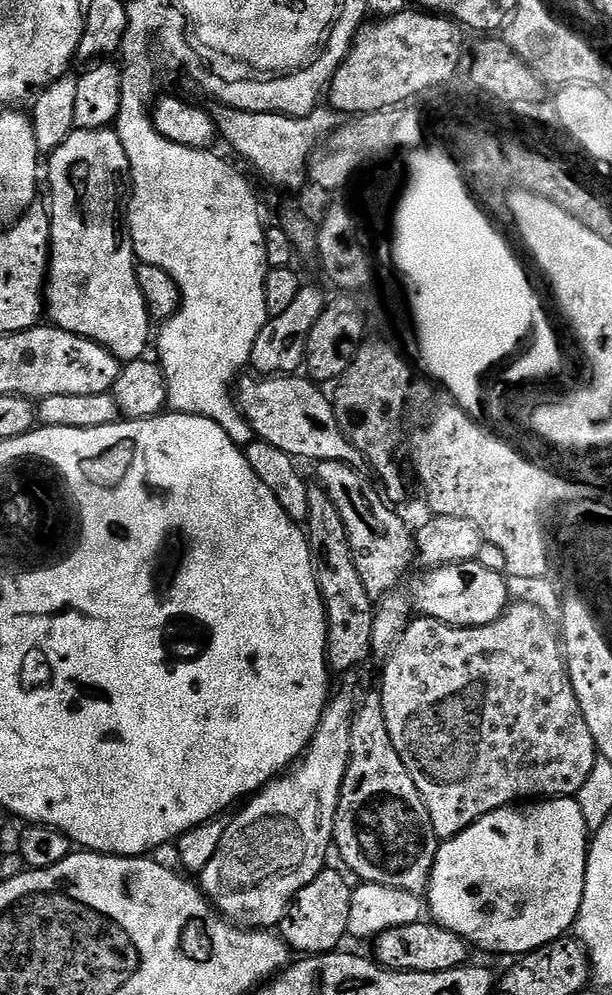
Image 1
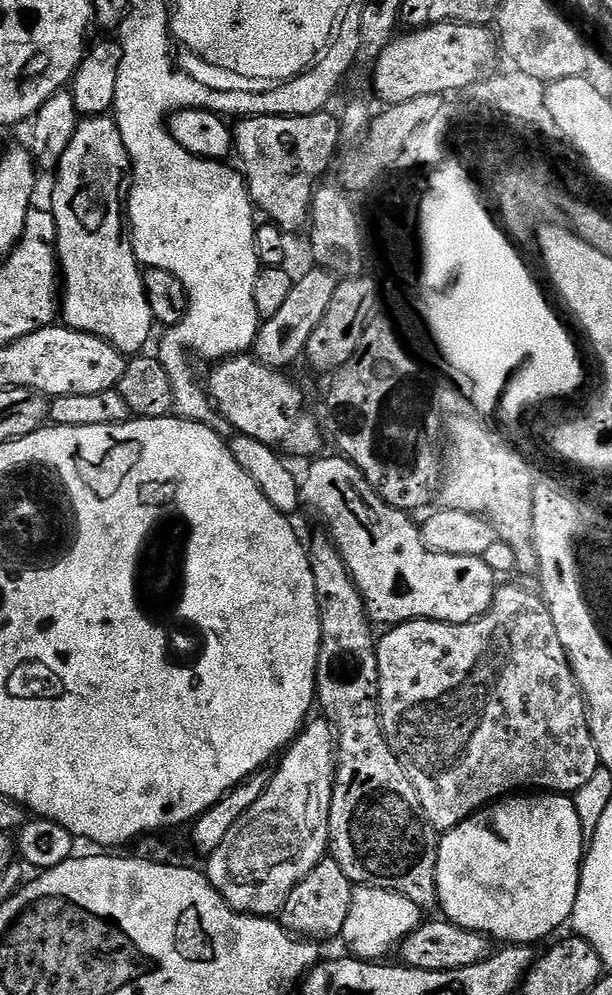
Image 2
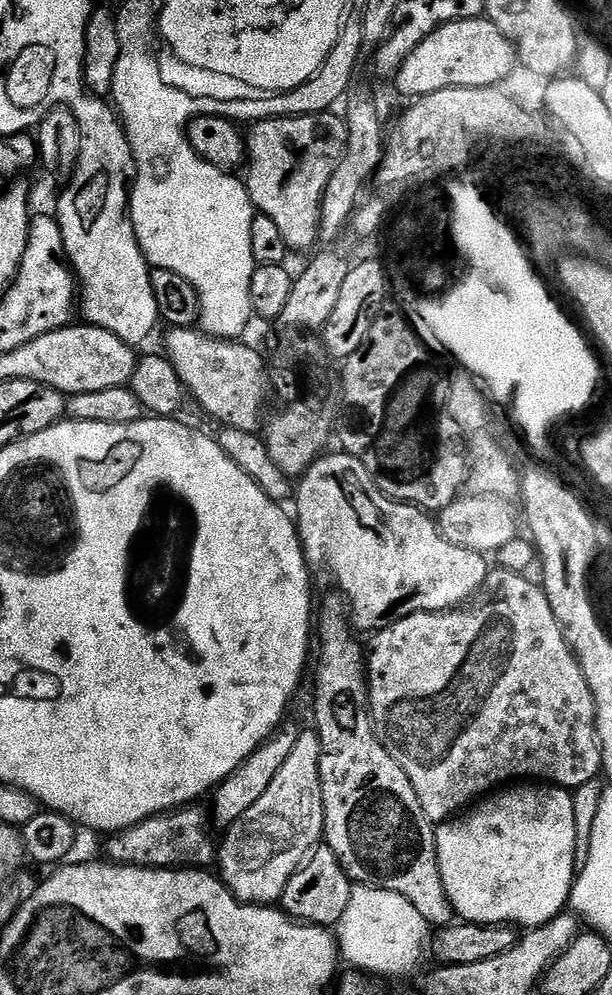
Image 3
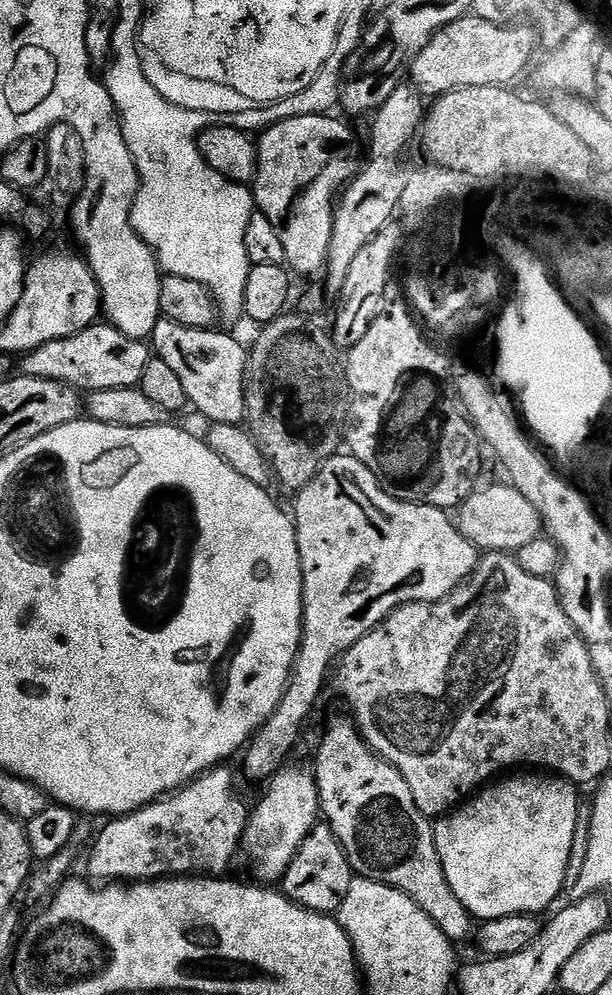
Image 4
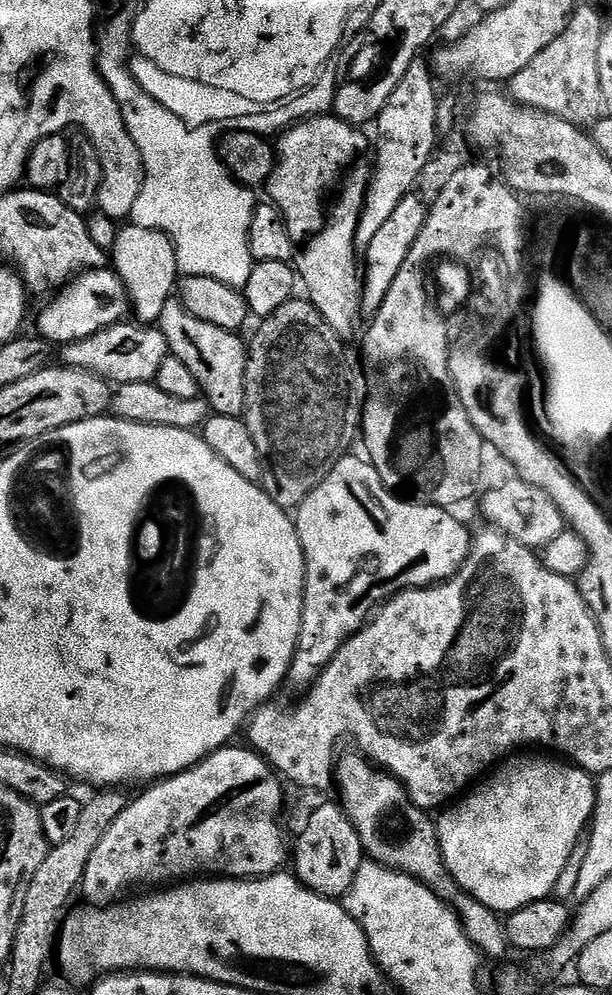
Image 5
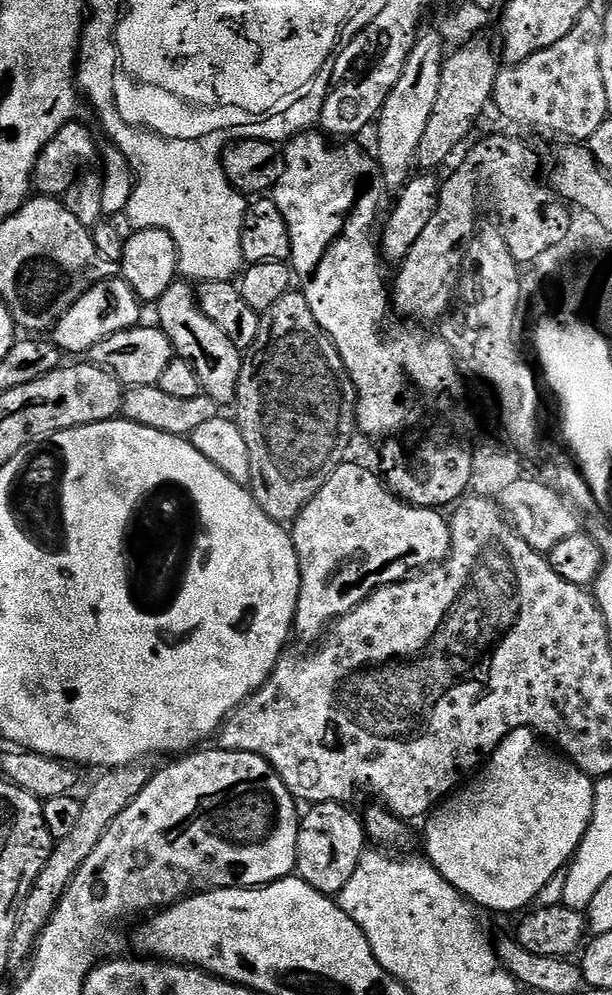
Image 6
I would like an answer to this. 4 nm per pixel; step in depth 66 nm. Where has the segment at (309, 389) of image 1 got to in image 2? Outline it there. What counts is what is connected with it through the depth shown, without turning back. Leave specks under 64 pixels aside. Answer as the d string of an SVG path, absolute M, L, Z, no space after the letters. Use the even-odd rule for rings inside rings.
M241 354L221 360L213 368L216 369L209 374L208 380L206 379L208 399L215 404L216 411L224 415L226 422L230 422L240 436L249 436L256 440L257 445L265 444L263 446L265 449L276 449L281 453L289 452L292 456L316 458L325 451L325 449L323 450L324 432L320 429L319 422L306 409L300 408L304 404L304 396L294 381L284 377L287 375L283 371L267 368L252 354Z

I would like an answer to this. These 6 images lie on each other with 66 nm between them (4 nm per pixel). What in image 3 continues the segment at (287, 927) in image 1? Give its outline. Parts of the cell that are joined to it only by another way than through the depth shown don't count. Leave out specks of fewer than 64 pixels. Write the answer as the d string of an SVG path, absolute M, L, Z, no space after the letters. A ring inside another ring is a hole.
M320 846L300 865L290 882L286 882L286 890L280 895L278 904L287 916L300 921L301 924L331 929L342 918L342 914L346 914L346 905L350 903L353 887L334 850Z

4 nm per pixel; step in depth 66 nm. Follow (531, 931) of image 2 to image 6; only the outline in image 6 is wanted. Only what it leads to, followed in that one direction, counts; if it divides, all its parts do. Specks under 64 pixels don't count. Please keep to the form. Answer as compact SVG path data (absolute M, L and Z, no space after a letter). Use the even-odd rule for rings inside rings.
M531 728L514 730L493 750L492 755L488 757L483 767L463 787L441 800L435 811L427 817L426 823L428 825L424 828L424 840L428 843L427 863L431 864L433 868L437 868L442 874L442 878L454 885L460 891L460 895L471 901L473 905L479 906L481 909L483 909L482 907L489 908L492 912L517 911L516 913L519 913L521 910L527 909L539 897L541 890L546 886L546 882L550 882L550 878L561 875L569 861L575 857L576 849L579 848L592 821L595 793L596 786L593 777L582 771L581 768L577 768L571 760L565 758L559 751L549 747Z

